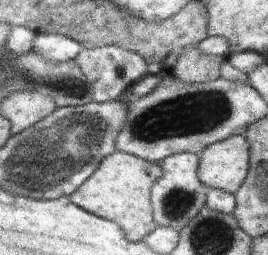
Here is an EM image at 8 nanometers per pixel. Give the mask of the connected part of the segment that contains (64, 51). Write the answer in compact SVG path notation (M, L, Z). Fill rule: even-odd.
M37 34L32 43L32 49L42 58L54 62L75 60L82 50L82 45L61 34Z

